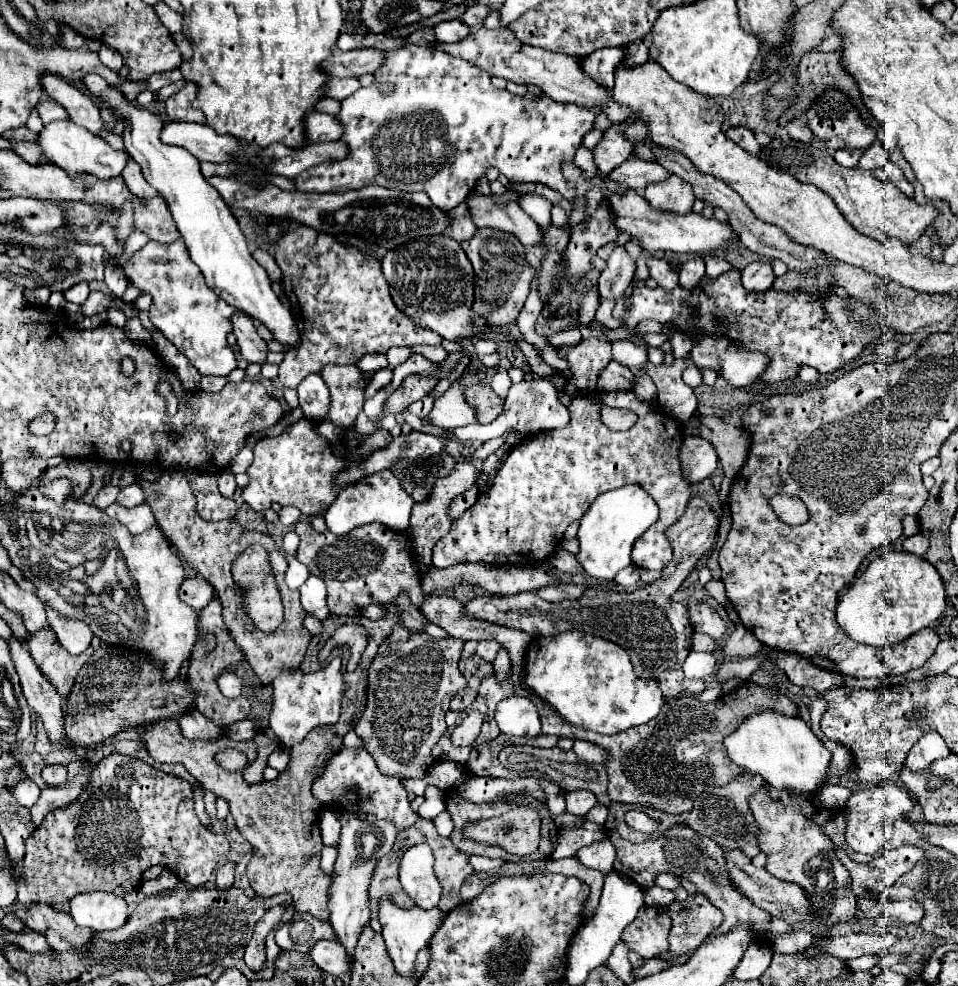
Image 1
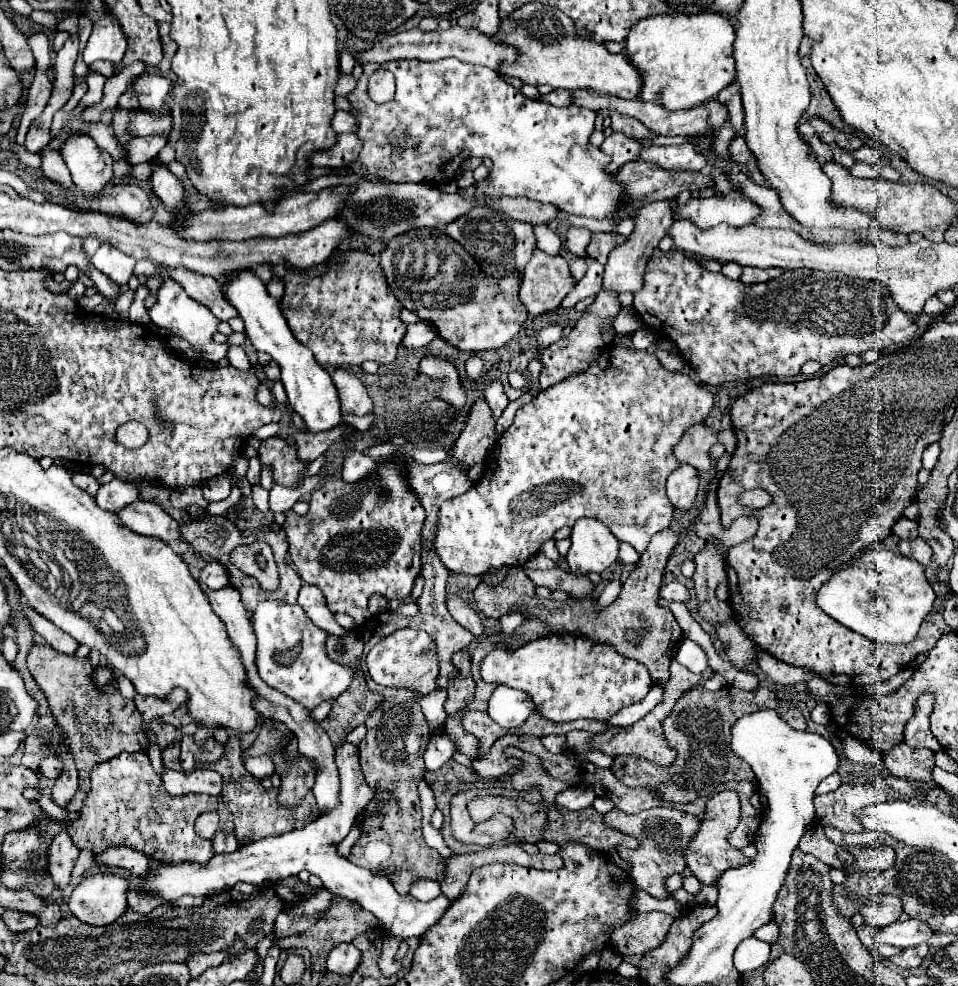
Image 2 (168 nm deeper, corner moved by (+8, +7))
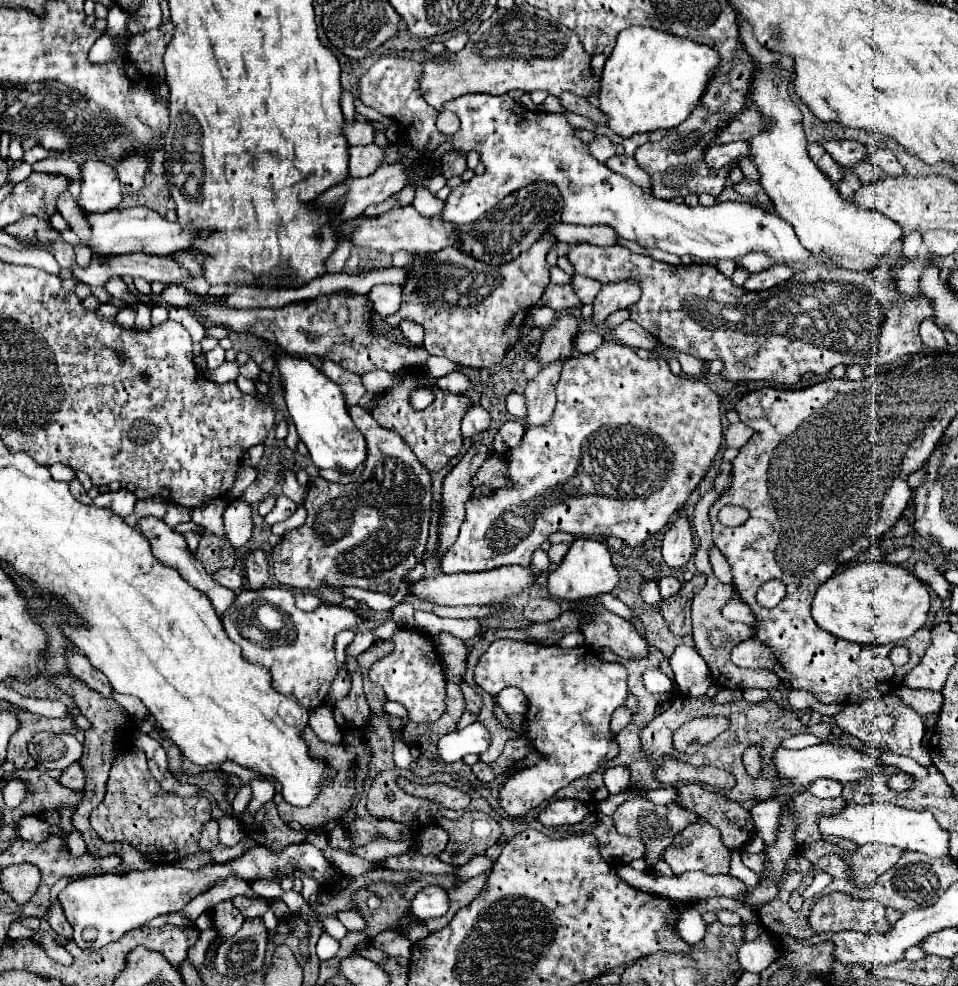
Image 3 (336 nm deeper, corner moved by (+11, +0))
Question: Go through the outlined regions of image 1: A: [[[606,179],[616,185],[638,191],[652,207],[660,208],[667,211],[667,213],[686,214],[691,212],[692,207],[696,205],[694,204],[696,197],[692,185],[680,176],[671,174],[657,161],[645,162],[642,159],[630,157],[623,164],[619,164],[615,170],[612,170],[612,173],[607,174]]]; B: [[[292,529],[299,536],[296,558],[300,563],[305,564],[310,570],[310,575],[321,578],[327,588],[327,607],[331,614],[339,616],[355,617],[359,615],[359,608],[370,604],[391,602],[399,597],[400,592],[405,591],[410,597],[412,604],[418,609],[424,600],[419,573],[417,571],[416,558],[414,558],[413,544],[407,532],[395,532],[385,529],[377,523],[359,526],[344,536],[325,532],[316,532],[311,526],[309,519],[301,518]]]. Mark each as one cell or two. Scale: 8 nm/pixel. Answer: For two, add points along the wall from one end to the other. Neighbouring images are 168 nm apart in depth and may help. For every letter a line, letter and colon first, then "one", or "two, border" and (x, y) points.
A: two, border (670, 175), (663, 179), (652, 181), (644, 188), (643, 194)
B: one

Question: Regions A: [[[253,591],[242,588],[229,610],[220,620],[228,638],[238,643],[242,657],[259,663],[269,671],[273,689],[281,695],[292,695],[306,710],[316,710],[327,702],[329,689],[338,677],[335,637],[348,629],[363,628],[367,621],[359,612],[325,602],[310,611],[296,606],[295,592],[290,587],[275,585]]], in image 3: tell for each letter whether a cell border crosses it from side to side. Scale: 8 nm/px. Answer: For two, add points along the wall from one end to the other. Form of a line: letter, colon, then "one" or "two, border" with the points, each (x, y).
A: one

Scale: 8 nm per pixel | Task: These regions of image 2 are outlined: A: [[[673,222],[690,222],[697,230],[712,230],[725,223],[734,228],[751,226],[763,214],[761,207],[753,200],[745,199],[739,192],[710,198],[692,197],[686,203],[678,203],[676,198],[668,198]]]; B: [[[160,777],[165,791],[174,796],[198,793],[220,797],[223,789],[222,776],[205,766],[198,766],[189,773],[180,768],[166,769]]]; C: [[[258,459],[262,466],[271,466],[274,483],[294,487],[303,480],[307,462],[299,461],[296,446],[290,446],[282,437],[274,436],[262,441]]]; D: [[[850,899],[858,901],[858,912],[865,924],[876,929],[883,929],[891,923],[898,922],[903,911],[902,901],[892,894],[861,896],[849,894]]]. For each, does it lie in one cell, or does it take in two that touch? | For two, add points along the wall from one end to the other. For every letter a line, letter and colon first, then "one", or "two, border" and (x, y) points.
A: one
B: one
C: one
D: one

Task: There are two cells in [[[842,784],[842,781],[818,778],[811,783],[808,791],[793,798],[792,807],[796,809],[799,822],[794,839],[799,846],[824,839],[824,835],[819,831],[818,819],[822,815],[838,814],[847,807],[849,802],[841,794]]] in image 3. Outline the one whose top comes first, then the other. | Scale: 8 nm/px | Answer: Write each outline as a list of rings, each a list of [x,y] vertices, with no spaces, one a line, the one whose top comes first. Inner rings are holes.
[[[818,778],[815,782],[811,783],[808,791],[811,794],[814,794],[814,797],[820,799],[833,799],[838,798],[838,796],[842,796],[842,781]]]
[[[809,791],[798,794],[793,798],[792,807],[796,809],[799,827],[794,839],[798,845],[804,845],[810,842],[816,842],[824,839],[824,835],[819,831],[818,819],[822,815],[838,814],[844,807],[847,807],[848,800],[843,796],[833,799],[820,799],[814,797]]]

